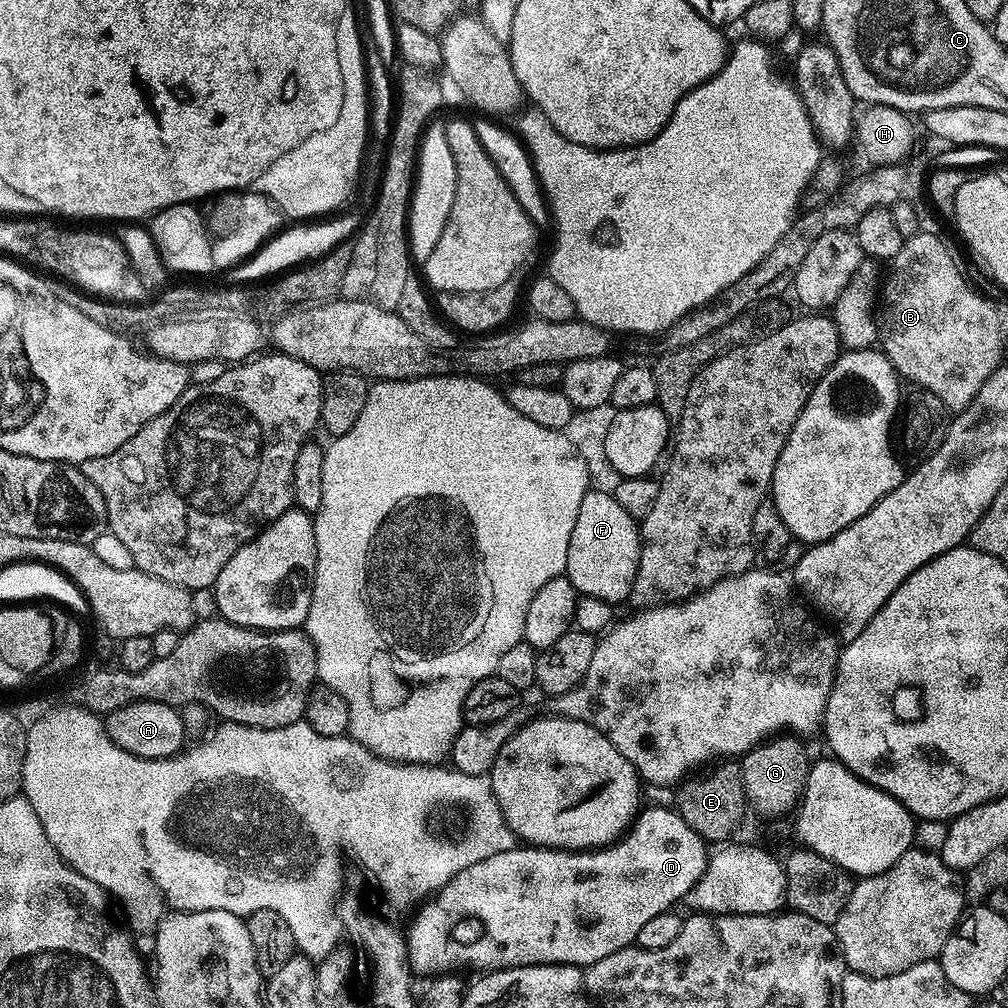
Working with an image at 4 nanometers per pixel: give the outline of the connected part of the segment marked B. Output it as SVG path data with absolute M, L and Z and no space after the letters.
M927 230L907 237L889 268L892 269L888 277L883 277L882 295L878 300L879 347L905 381L913 380L923 391L937 396L949 413L966 410L978 390L982 390L982 382L986 382L1003 361L1000 359L1004 356L1004 328L995 306L968 285L947 242Z

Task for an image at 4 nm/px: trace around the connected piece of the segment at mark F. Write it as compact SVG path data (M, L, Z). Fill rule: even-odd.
M589 490L578 506L574 530L570 530L570 546L566 550L564 571L577 593L590 598L602 598L613 606L622 605L632 593L640 561L640 526L622 506L618 506L611 491Z

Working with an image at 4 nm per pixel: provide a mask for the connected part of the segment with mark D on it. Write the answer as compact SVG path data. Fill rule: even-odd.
M648 808L637 815L634 823L619 840L603 847L591 850L565 850L562 848L537 848L535 846L517 846L509 852L496 854L474 866L459 872L446 886L435 893L427 902L419 905L420 913L416 916L414 928L407 931L408 962L413 973L425 972L428 978L451 973L453 970L464 970L467 964L484 968L480 970L499 970L502 968L525 968L535 964L574 964L587 966L598 962L598 958L606 958L606 954L614 954L618 950L635 945L638 930L663 912L671 912L676 903L683 901L692 888L702 878L706 863L706 842L690 828L681 818L680 813L668 808Z

